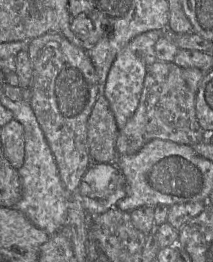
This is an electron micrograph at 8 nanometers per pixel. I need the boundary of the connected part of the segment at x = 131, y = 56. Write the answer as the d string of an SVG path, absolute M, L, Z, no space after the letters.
M160 30L137 35L118 53L109 69L104 94L119 130L124 128L139 105L147 70L157 60L155 43L160 36Z

